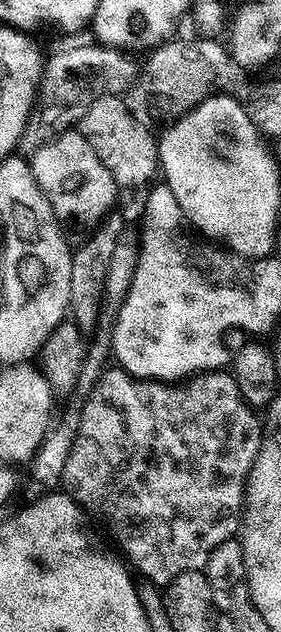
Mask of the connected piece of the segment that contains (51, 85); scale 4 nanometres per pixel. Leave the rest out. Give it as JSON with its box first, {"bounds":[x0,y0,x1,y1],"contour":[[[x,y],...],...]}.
{"bounds":[20,43,139,155],"contour":[[[100,43],[91,45],[70,44],[70,49],[49,53],[45,70],[41,73],[41,83],[37,100],[23,127],[20,152],[32,155],[37,149],[55,139],[65,130],[72,130],[83,119],[83,115],[95,103],[95,99],[110,95],[124,94],[133,84],[139,72],[136,56],[119,49],[110,49]]]}

